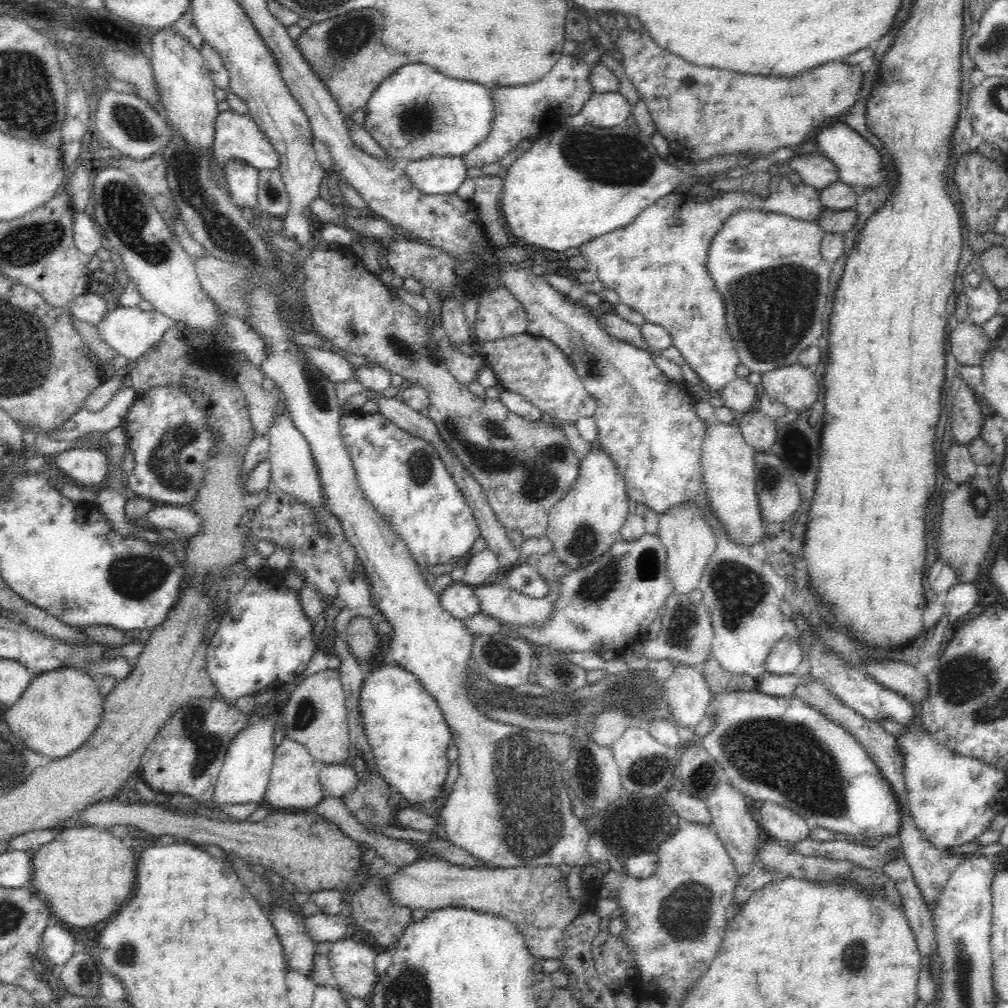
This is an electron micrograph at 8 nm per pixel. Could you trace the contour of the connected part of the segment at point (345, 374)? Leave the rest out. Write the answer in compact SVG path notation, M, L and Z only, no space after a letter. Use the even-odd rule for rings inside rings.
M307 346L303 348L303 352L305 352L309 362L328 380L336 383L355 378L357 367L337 351L333 351L329 347L318 349Z

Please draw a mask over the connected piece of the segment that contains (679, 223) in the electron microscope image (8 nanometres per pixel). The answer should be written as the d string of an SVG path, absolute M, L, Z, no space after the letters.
M777 174L771 178L769 194L762 197L750 192L725 192L716 194L706 202L693 202L687 191L674 191L656 200L645 208L630 224L624 228L608 232L590 239L579 246L580 256L586 259L587 270L597 276L605 289L618 293L619 302L628 304L640 313L645 322L662 326L670 337L671 344L675 346L688 364L697 374L700 382L710 392L722 391L729 382L736 379L736 366L740 364L740 357L732 345L728 335L724 315L724 303L720 294L714 289L711 276L708 275L706 262L710 240L722 228L724 220L740 208L752 210L765 210L786 214L800 220L816 221L824 205L815 188L804 183L792 185L788 177Z

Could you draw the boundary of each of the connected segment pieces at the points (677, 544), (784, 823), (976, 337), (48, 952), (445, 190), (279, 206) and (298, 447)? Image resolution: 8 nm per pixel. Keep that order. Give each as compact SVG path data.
M684 503L668 509L659 516L659 539L666 549L666 573L672 583L672 594L686 595L699 588L699 584L716 550L716 538L713 528L704 521L702 511L694 503Z
M764 801L757 812L757 822L764 836L768 838L780 838L792 843L806 838L812 832L804 817L778 804Z
M962 321L954 329L948 329L947 344L960 365L980 365L986 350L990 350L993 340L988 338L982 327Z
M62 924L54 927L45 927L41 938L41 955L51 966L63 967L75 953L76 944L79 943L72 932L66 932Z
M428 157L404 165L411 184L427 195L456 193L470 176L462 157Z
M277 168L259 170L258 210L265 217L283 217L289 207L289 194Z
M280 409L276 412L268 437L270 444L267 459L271 464L272 488L291 494L300 502L311 504L313 508L326 508L326 497L320 489L320 477L318 477L316 465L314 465L314 459L312 459L310 445L302 436L302 433L292 426L290 415L288 415L286 409Z

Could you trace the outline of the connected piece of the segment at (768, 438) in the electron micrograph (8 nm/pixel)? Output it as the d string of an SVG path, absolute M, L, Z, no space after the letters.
M754 408L740 414L736 419L744 440L758 452L772 450L776 440L776 423L762 411Z

